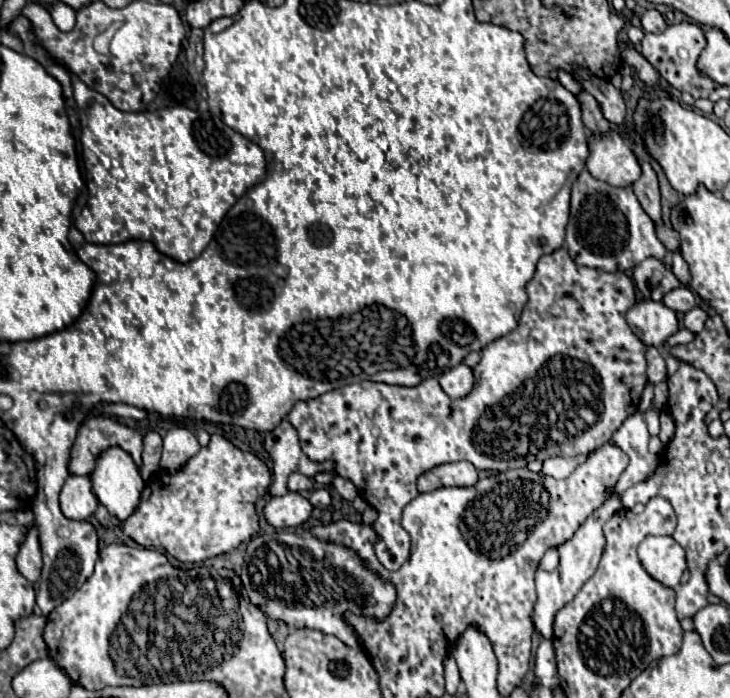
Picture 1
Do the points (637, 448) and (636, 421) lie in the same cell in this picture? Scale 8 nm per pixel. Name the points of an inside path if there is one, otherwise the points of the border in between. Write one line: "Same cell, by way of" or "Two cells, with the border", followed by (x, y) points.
Same cell, by way of (635, 435)

